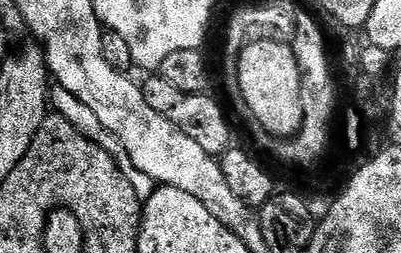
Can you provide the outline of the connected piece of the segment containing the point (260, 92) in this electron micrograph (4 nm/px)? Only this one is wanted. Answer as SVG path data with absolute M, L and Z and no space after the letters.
M252 40L238 53L239 92L247 103L253 119L262 131L276 138L290 138L299 131L303 111L301 110L301 74L297 66L295 51L290 44Z

